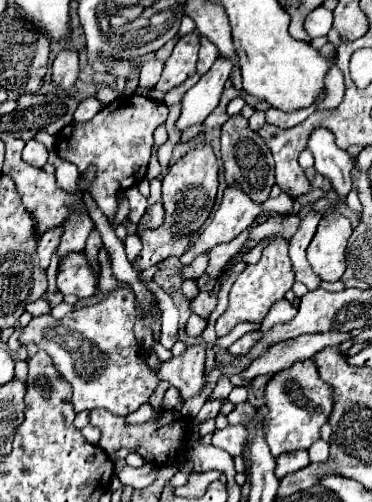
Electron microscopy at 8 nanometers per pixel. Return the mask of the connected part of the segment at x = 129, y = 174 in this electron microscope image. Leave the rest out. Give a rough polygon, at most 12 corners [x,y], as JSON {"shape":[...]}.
{"shape":[[122,96],[58,134],[112,222],[146,176],[166,104]]}

